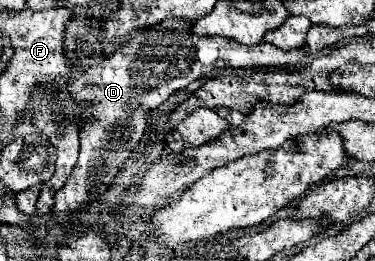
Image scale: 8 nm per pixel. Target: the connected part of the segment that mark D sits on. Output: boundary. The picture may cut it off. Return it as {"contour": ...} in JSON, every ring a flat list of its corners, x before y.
{"contour":[[166,19,158,25,152,25,150,29,144,29,142,33,134,33,134,37,120,45,106,61,92,65,90,69,86,69,82,75,70,79,70,93,74,95,76,101,80,103,92,103,94,109,88,111,88,121,84,131,80,133,80,157,78,163,74,165,72,175,68,177,66,185,56,193,56,203,54,203,54,211,56,211,56,219,58,223,66,221,66,213,84,207,88,201,100,201,100,197,106,193,108,185,112,183,114,175,122,169,124,161,128,159,128,155,136,149,136,145,142,141,148,119,150,119,150,109,158,107,160,103,164,103,174,91,184,89,188,83,192,83,194,79,210,73,214,67,270,67,270,69,288,69,292,65,296,65,298,61,302,61,306,57,304,47,300,49,290,49,290,51,282,51,280,47,260,41,254,45,242,45,234,39,228,37,198,37,194,33,190,33,190,25,186,21,174,21,174,19]]}

